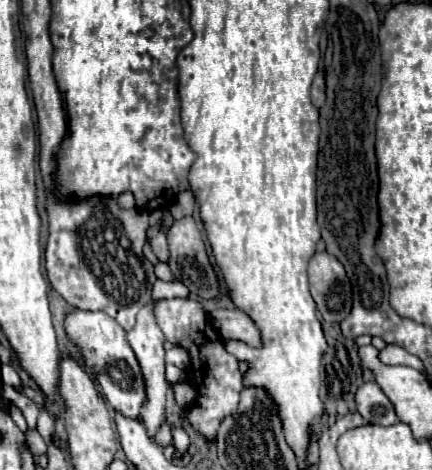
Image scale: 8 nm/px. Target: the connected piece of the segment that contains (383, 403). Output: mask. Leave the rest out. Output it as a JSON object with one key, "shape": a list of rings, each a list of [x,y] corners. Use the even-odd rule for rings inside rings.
{"shape":[[[365,383],[355,395],[357,411],[375,425],[393,425],[397,421],[395,409],[377,383]]]}

